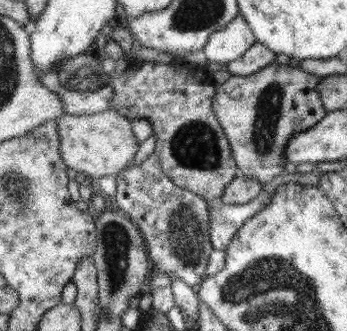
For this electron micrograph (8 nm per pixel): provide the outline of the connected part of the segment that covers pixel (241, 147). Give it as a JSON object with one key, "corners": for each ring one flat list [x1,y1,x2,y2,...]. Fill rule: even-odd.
{"corners":[[273,62,247,76,231,75,223,84,216,86,217,95,213,97,213,112,223,126,223,132,229,140,231,153,238,165,240,175,255,179,262,184,287,172,285,147,289,139,301,131,312,128,313,124,321,121,328,112,323,107,317,91,321,79,322,77,307,73,289,63,284,65]]}

